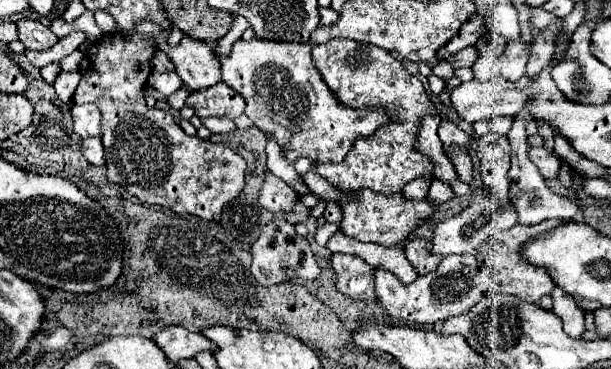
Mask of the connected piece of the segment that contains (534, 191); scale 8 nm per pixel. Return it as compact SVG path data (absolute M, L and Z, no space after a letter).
M521 112L515 116L513 128L509 130L507 138L511 142L511 170L509 170L509 198L513 200L519 222L521 224L539 224L541 220L547 218L561 218L561 220L577 220L579 218L579 200L571 200L567 196L557 196L545 186L545 178L537 170L537 166L529 160L527 156L527 134L525 134L525 124L531 120L529 112Z

